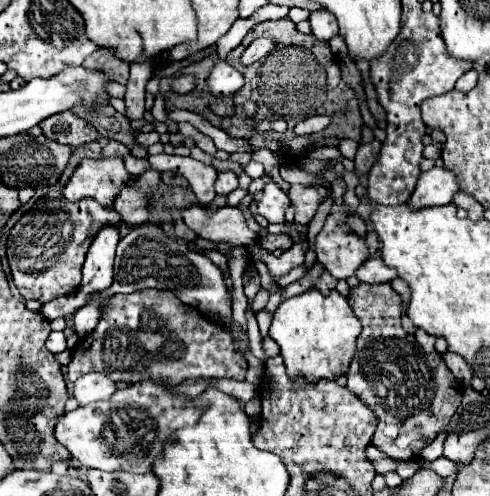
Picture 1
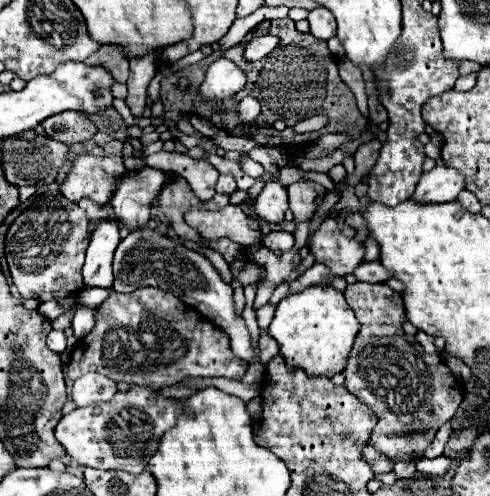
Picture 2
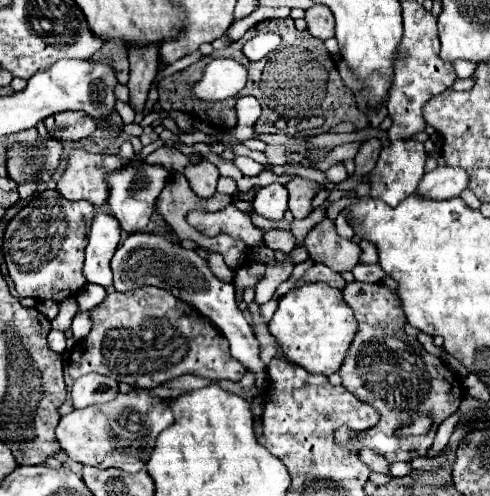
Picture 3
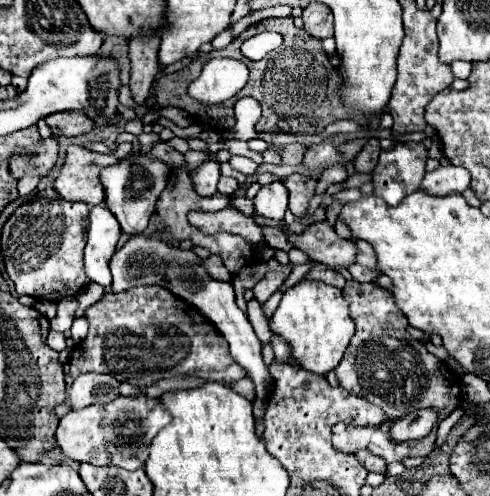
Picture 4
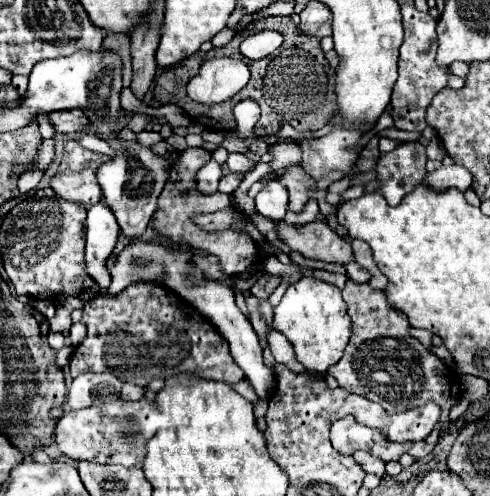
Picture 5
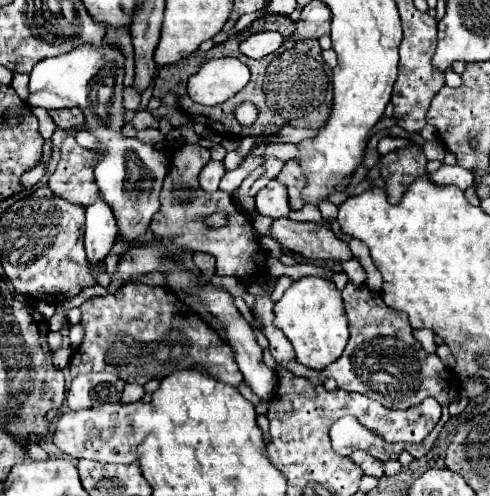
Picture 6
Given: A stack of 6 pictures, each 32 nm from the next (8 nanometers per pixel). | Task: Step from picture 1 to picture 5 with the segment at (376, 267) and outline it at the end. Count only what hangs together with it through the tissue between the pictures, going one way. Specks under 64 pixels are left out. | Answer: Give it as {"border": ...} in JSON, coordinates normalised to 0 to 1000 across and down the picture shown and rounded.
{"border":[[[710,528],[710,532],[702,532],[702,540],[706,540],[714,565],[727,569],[727,573],[739,573],[739,569],[751,569],[755,565],[755,552],[743,540],[735,540],[731,528]]]}

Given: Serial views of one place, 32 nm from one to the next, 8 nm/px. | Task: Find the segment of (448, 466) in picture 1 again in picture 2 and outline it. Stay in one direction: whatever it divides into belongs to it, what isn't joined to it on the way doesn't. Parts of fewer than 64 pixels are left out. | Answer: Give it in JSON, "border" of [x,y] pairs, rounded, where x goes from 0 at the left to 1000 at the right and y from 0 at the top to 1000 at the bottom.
{"border":[[[900,917],[888,925],[871,925],[861,921],[861,927],[849,925],[845,929],[849,948],[861,954],[882,958],[906,958],[916,946],[920,946],[922,931],[916,923]]]}

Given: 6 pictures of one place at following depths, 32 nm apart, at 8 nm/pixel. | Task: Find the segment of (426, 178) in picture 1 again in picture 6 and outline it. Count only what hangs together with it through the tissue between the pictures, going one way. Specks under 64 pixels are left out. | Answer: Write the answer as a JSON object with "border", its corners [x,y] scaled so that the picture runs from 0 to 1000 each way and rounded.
{"border":[[[902,331],[898,343],[890,343],[886,351],[878,351],[878,359],[890,363],[890,371],[927,371],[939,383],[951,383],[967,367],[963,347],[951,343],[951,339],[943,339],[943,335],[935,335],[935,331],[931,335]]]}

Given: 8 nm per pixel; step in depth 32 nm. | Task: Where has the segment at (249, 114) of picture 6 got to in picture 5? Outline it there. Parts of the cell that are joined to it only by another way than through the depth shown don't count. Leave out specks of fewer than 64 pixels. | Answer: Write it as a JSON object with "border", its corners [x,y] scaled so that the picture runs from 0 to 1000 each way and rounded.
{"border":[[[510,200],[496,202],[478,216],[476,228],[484,248],[478,272],[494,282],[522,276],[516,258],[531,238],[533,224],[527,210]]]}

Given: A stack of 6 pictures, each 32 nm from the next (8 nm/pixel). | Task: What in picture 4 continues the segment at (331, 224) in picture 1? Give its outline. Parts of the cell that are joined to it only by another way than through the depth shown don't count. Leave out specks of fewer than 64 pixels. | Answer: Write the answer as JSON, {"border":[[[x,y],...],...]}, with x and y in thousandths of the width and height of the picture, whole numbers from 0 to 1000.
{"border":[[[665,444],[633,452],[616,472],[604,472],[592,460],[584,464],[584,472],[596,500],[616,504],[633,524],[682,540],[706,540],[718,528],[727,528],[722,488],[694,480]]]}

